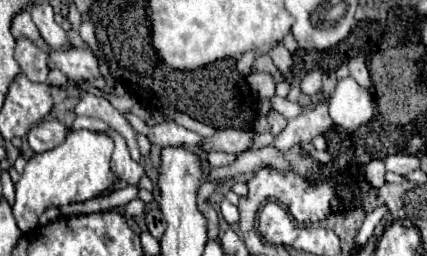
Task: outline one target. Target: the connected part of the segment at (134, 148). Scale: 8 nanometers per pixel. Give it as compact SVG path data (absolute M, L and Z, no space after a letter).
M84 94L82 100L76 106L76 114L84 114L84 116L94 116L100 118L102 122L106 122L114 132L118 132L130 150L130 156L138 162L140 160L140 152L138 152L138 142L136 142L136 132L130 126L130 122L102 96L94 96L94 94Z

